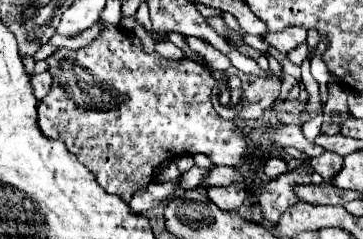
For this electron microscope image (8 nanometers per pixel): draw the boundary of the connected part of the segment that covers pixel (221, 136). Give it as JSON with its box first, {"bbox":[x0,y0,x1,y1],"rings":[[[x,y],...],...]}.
{"bbox":[38,27,246,203],"rings":[[[104,27],[102,35],[78,51],[56,53],[48,61],[48,71],[54,77],[52,91],[38,105],[38,127],[48,139],[62,141],[78,161],[94,173],[98,185],[106,193],[118,195],[130,203],[132,195],[150,185],[156,167],[176,159],[178,155],[204,153],[214,165],[240,165],[246,155],[246,141],[236,133],[234,123],[226,123],[212,107],[210,95],[214,87],[212,69],[188,57],[172,61],[158,53],[144,53],[138,37],[124,33],[118,27]]]}

